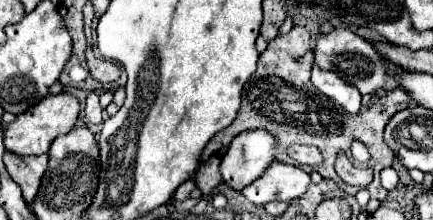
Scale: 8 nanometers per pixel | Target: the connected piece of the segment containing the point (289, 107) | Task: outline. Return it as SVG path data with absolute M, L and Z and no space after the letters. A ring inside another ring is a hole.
M294 26L288 34L274 38L268 48L260 54L258 58L258 68L256 72L250 76L250 80L244 84L242 90L242 106L240 106L240 114L236 116L234 124L220 130L204 148L202 152L202 160L208 160L212 154L216 154L220 148L230 146L232 138L238 136L240 132L246 130L266 130L270 132L276 142L278 142L278 152L276 158L278 162L291 163L292 160L286 154L288 144L310 144L316 146L322 156L324 162L318 164L314 170L318 174L322 174L322 178L330 178L336 180L336 184L341 186L341 190L350 195L360 191L359 186L346 186L336 174L334 174L334 160L336 160L336 152L344 150L346 154L350 154L350 146L354 140L362 140L364 146L368 148L370 154L374 154L374 182L370 186L366 186L366 190L374 196L374 198L386 198L386 190L380 184L380 172L388 166L394 164L394 156L392 150L384 144L382 132L384 132L384 124L388 124L388 120L404 108L414 108L416 102L402 90L390 90L386 96L372 96L370 104L364 104L360 108L358 114L348 114L344 112L336 102L328 100L324 94L320 94L312 82L310 82L310 70L312 70L312 44L310 44L310 34L304 26Z

